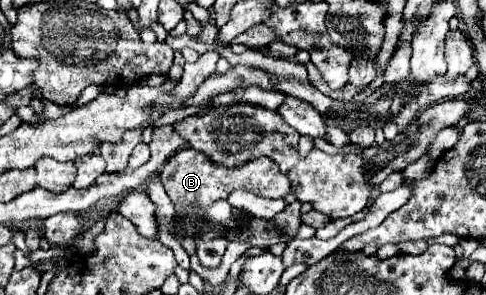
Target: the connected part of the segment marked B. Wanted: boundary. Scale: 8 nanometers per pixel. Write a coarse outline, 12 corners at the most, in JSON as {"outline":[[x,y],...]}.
{"outline":[[186,147],[160,179],[176,207],[206,211],[238,187],[284,199],[290,181],[268,157],[228,169]]}

